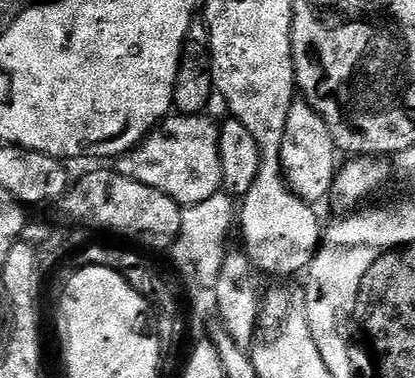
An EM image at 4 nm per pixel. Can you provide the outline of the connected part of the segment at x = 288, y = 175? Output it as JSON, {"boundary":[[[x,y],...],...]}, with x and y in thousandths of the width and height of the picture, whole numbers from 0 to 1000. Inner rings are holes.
{"boundary":[[[706,267],[677,394],[677,452],[687,458],[687,481],[706,513],[747,540],[764,540],[771,524],[773,532],[790,526],[817,447],[812,415],[817,399],[778,307],[769,307],[769,296],[759,296],[745,270]]]}

